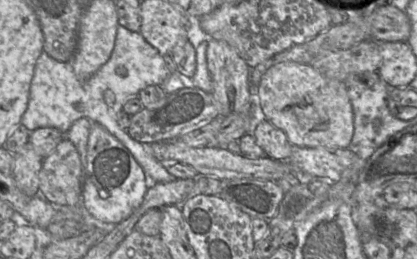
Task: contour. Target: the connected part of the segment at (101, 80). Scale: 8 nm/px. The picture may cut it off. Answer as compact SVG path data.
M118 25L110 59L86 81L76 76L70 62L55 60L44 52L39 56L30 86L28 106L20 124L30 131L50 127L66 133L76 120L87 118L99 123L130 151L150 183L172 182L176 178L149 152L150 145L134 140L118 124L118 114L127 101L138 98L139 92L147 86L162 86L170 73L162 55L140 33Z

